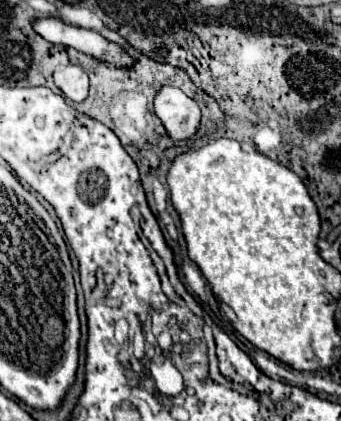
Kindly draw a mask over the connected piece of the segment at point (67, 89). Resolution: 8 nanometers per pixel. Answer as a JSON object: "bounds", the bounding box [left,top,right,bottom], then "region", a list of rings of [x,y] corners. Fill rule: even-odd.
{"bounds":[54,66,88,102],"region":[[[64,66],[54,72],[54,84],[72,102],[82,102],[88,96],[88,76],[80,66]]]}

